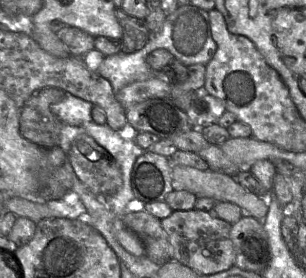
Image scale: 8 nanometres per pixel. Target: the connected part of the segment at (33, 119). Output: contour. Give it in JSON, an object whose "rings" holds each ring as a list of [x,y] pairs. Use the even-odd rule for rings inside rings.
{"rings":[[[34,93],[21,107],[19,131],[21,135],[43,147],[59,146],[62,123],[51,112],[49,106]]]}

